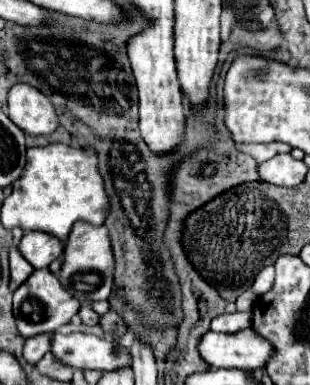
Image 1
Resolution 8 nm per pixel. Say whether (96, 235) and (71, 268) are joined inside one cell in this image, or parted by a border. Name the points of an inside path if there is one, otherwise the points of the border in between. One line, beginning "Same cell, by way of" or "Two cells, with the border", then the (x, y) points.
Same cell, by way of (86, 254)

